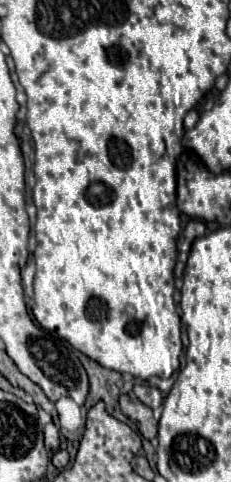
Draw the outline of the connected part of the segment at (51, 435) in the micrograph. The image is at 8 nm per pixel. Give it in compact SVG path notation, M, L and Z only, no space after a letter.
M50 422L50 424L46 424L46 428L44 428L44 436L46 436L46 448L52 448L52 450L56 450L58 446L60 446L60 430L58 430L58 426L54 424L54 422Z

